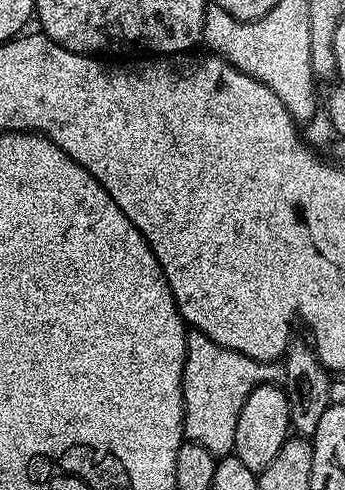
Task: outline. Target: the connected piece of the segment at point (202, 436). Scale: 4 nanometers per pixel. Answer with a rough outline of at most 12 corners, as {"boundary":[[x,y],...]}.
{"boundary":[[187,331],[183,437],[227,456],[255,386],[284,381]]}

